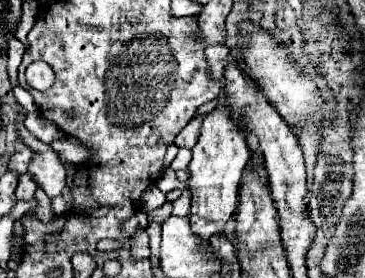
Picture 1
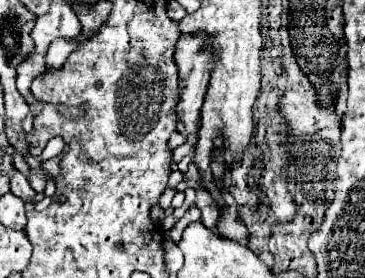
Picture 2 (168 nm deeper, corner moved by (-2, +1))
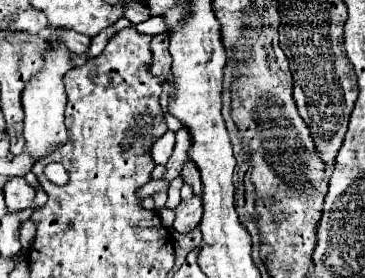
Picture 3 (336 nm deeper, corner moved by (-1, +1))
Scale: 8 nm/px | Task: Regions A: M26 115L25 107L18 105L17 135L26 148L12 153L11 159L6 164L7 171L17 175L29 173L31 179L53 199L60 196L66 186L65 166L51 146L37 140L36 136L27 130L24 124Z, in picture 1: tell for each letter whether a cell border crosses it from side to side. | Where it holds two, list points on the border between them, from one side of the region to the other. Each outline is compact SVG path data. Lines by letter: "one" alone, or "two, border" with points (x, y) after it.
A: two, border (26, 148), (33, 154), (28, 162), (27, 172)

